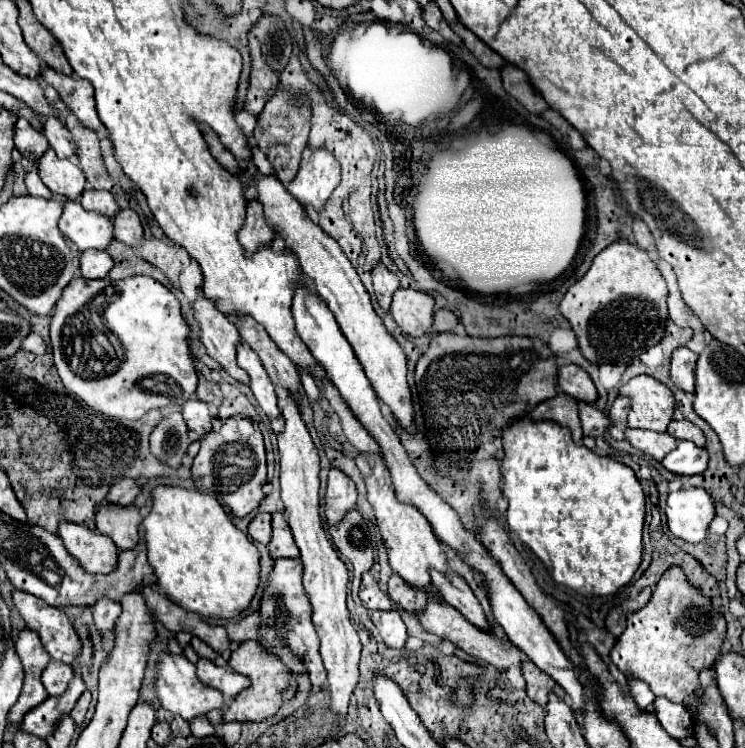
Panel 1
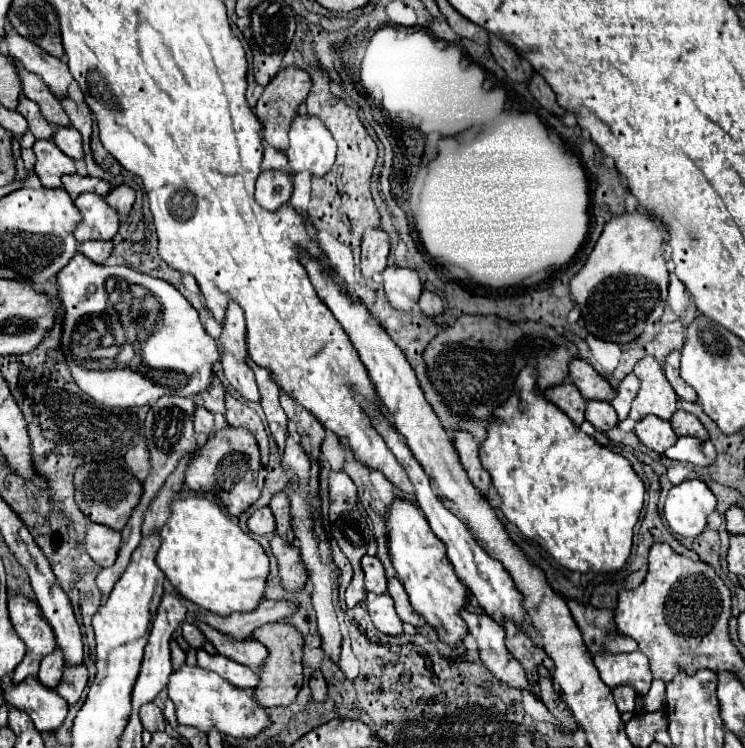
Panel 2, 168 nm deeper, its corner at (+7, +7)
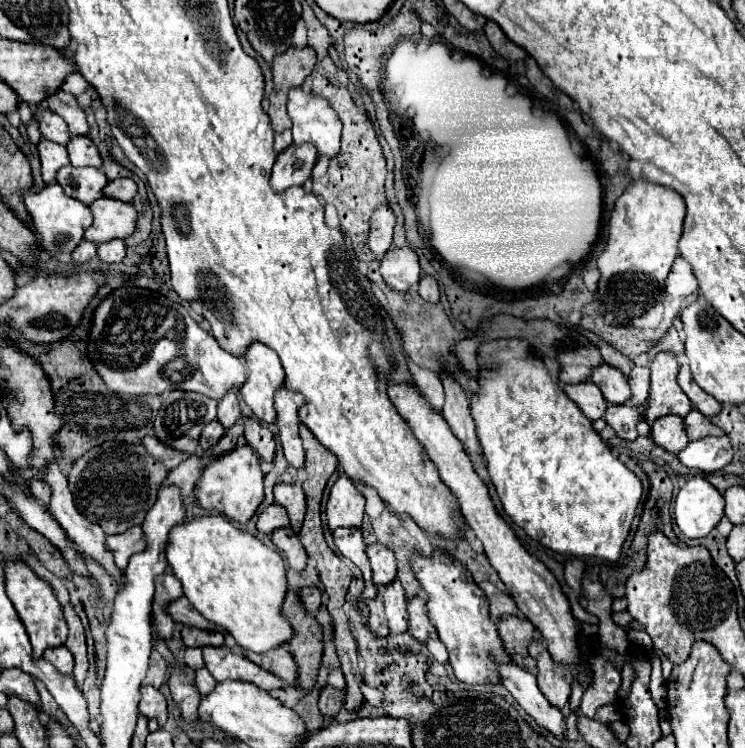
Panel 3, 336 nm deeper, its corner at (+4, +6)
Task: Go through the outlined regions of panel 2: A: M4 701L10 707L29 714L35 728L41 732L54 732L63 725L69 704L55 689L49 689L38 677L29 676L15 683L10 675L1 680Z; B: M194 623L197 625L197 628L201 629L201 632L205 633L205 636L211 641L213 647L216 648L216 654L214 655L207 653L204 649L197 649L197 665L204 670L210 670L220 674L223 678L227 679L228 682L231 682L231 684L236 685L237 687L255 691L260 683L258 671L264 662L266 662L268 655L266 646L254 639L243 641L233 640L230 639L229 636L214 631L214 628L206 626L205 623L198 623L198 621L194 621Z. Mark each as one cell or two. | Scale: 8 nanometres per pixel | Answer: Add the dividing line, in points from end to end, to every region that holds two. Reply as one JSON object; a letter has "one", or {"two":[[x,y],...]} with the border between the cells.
{"A":"one","B":{"two":[[216,653],[234,659],[257,673]]}}

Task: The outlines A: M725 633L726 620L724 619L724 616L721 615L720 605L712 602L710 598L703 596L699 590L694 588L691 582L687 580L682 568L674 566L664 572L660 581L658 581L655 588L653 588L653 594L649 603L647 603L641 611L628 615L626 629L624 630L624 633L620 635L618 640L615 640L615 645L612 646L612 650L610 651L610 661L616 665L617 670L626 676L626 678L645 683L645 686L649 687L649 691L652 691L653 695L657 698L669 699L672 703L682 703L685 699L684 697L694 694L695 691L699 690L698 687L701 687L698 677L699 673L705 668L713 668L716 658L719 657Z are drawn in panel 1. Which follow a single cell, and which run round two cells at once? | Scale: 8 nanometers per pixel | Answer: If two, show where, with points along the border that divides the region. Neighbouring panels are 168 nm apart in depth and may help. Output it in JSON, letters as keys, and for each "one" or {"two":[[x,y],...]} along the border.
{"A":"one"}

